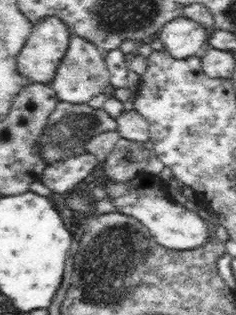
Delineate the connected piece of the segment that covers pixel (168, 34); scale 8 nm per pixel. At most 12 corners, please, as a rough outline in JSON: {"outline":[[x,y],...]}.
{"outline":[[184,16],[167,22],[158,45],[174,58],[201,53],[209,33]]}

